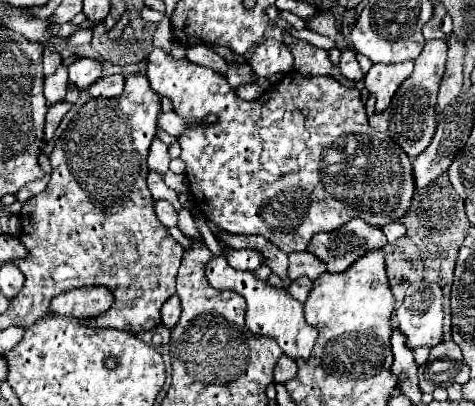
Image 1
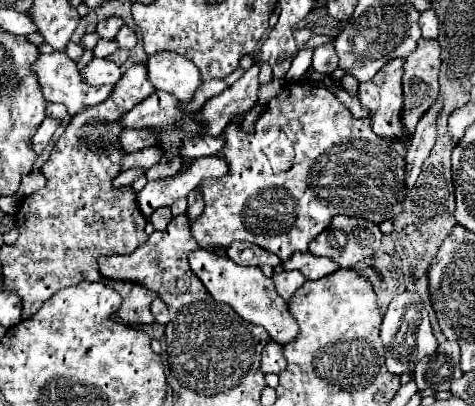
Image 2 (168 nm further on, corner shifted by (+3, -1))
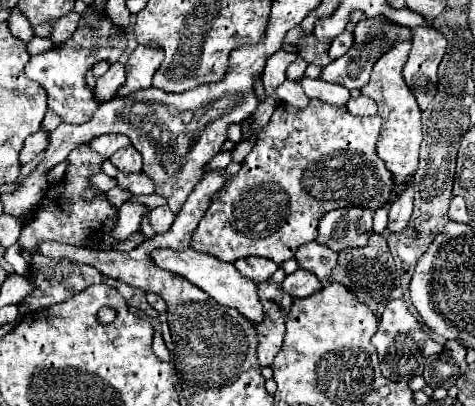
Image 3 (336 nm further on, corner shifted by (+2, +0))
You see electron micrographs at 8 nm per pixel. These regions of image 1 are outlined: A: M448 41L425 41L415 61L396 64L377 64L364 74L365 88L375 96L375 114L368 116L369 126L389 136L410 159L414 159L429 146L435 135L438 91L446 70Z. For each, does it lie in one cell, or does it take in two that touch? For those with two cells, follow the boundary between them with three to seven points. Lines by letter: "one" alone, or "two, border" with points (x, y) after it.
A: two, border (414, 61), (412, 71), (398, 86), (388, 106), (382, 112), (375, 113)

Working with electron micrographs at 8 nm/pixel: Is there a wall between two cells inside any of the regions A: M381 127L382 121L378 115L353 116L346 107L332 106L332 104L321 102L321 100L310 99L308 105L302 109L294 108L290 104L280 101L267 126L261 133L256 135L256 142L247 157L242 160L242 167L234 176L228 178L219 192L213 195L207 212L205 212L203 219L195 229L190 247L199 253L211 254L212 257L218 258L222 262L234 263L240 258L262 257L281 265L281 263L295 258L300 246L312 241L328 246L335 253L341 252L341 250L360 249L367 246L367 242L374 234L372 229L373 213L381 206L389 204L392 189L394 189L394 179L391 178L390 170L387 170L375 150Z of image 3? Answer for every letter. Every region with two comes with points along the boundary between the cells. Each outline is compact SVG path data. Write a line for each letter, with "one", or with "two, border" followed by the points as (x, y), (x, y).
A: two, border (373, 211), (361, 205), (347, 205), (330, 209), (317, 224), (316, 240)

